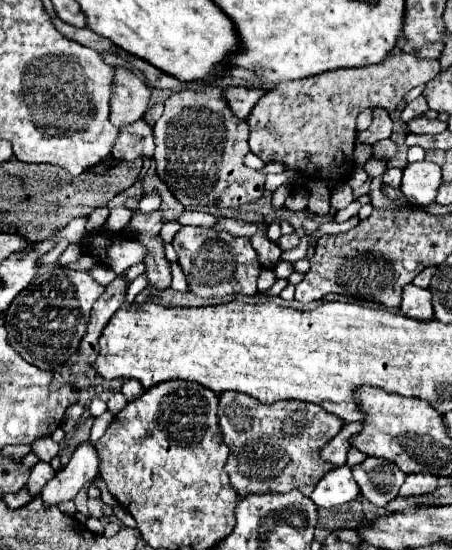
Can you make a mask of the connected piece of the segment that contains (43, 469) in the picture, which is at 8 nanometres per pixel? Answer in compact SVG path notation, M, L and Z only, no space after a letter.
M38 462L38 464L32 468L32 474L30 474L28 484L26 484L28 492L30 492L32 496L38 496L40 490L46 486L46 482L54 478L54 474L56 474L56 472L52 470L52 466L50 466L48 462Z

